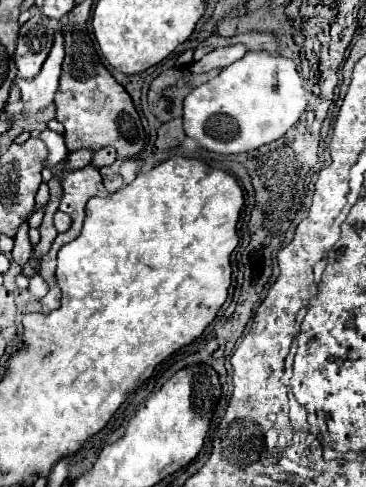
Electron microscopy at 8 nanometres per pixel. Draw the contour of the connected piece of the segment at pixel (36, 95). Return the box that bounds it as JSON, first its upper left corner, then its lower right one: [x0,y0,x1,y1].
[16,26,64,114]

